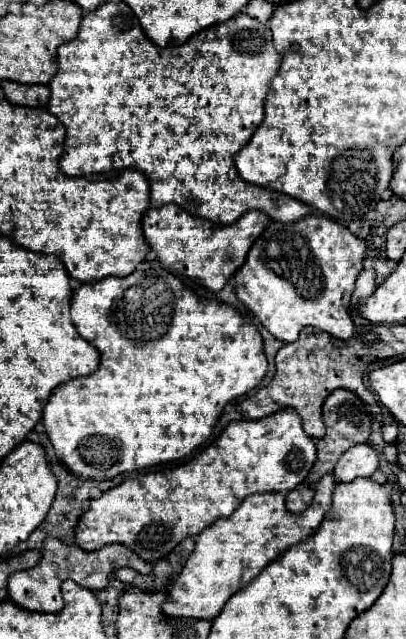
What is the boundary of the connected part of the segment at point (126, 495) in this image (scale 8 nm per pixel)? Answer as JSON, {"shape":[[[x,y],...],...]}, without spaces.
{"shape":[[[282,409],[264,419],[232,421],[214,443],[210,443],[190,461],[166,471],[140,473],[136,477],[126,479],[118,487],[106,491],[102,497],[92,499],[90,501],[92,507],[80,517],[76,529],[76,543],[84,551],[96,551],[102,549],[104,545],[122,543],[128,545],[132,551],[136,551],[144,561],[156,563],[188,535],[198,535],[214,521],[222,517],[230,517],[244,501],[244,497],[254,493],[268,493],[268,491],[276,491],[284,495],[290,493],[296,485],[300,485],[300,481],[304,481],[314,461],[316,461],[316,443],[312,437],[304,433],[300,415],[294,409]]]}

